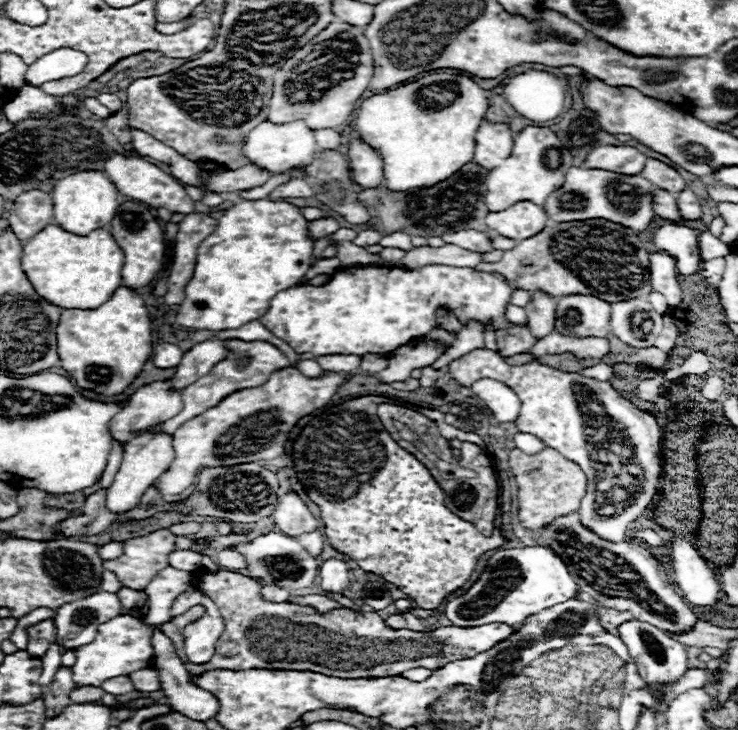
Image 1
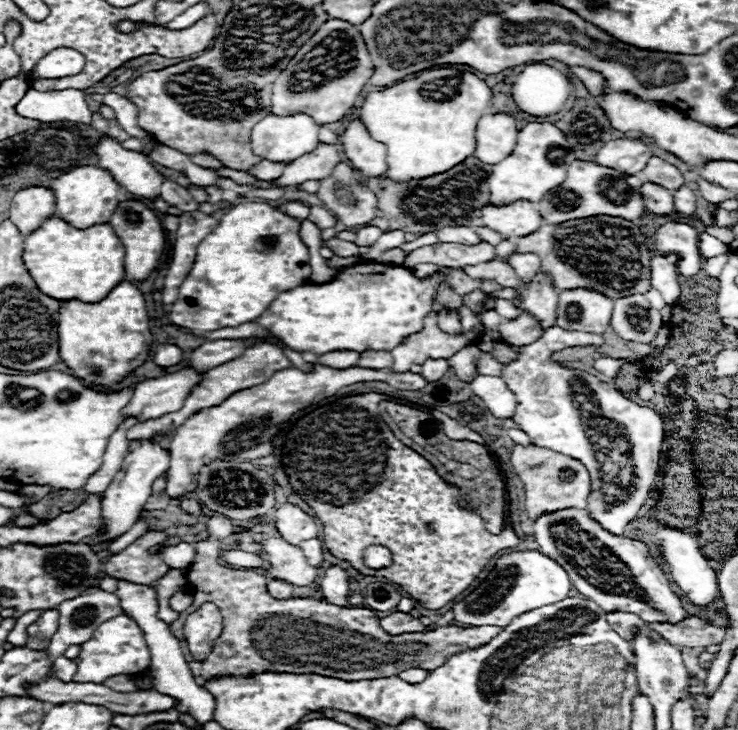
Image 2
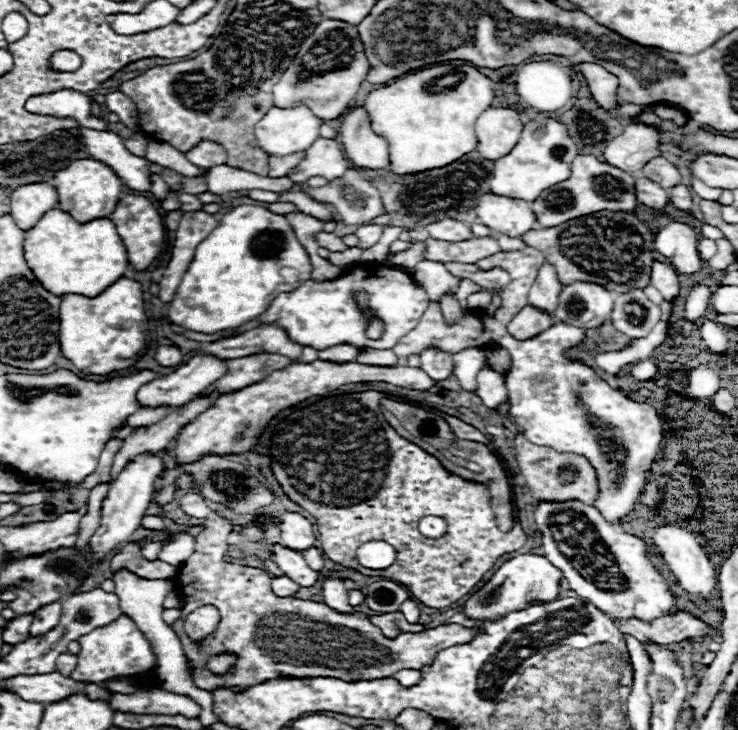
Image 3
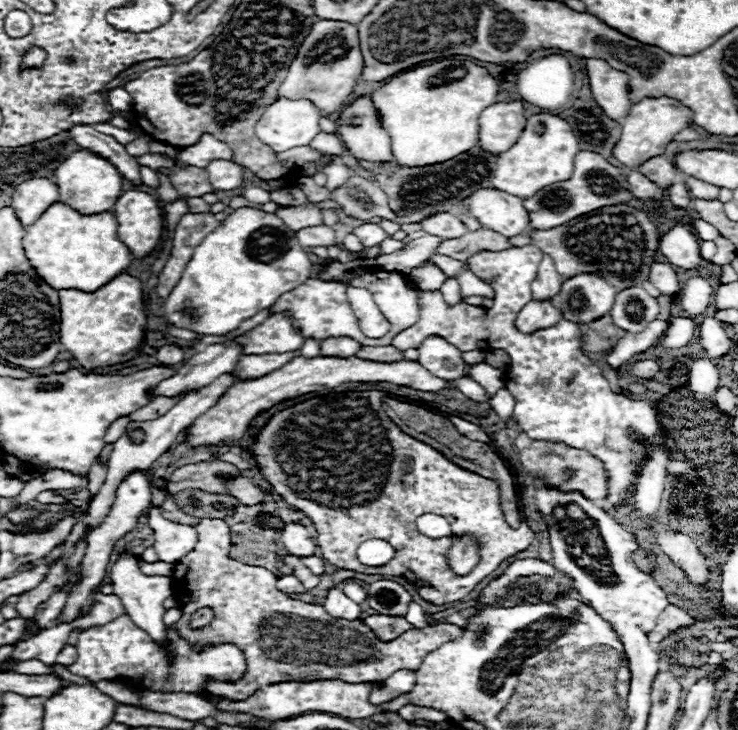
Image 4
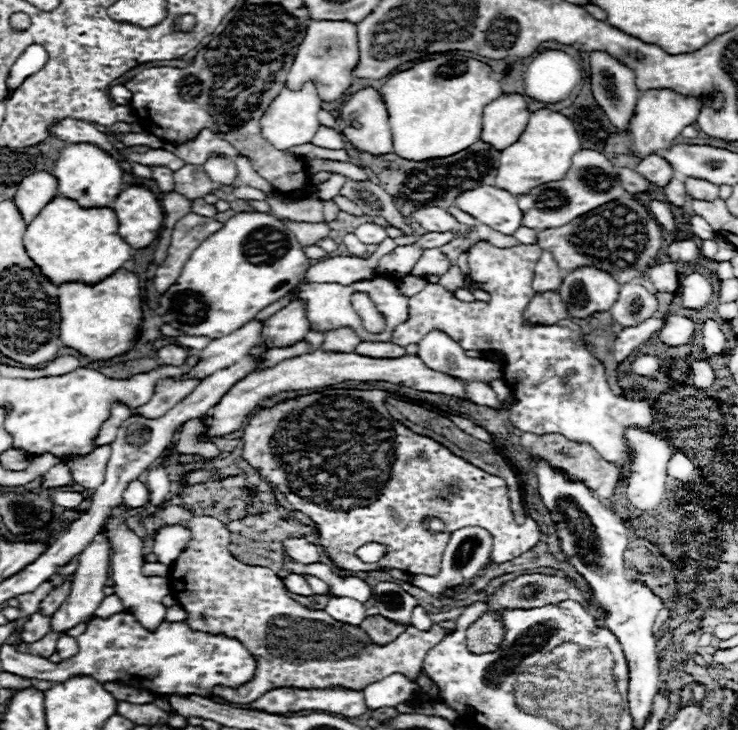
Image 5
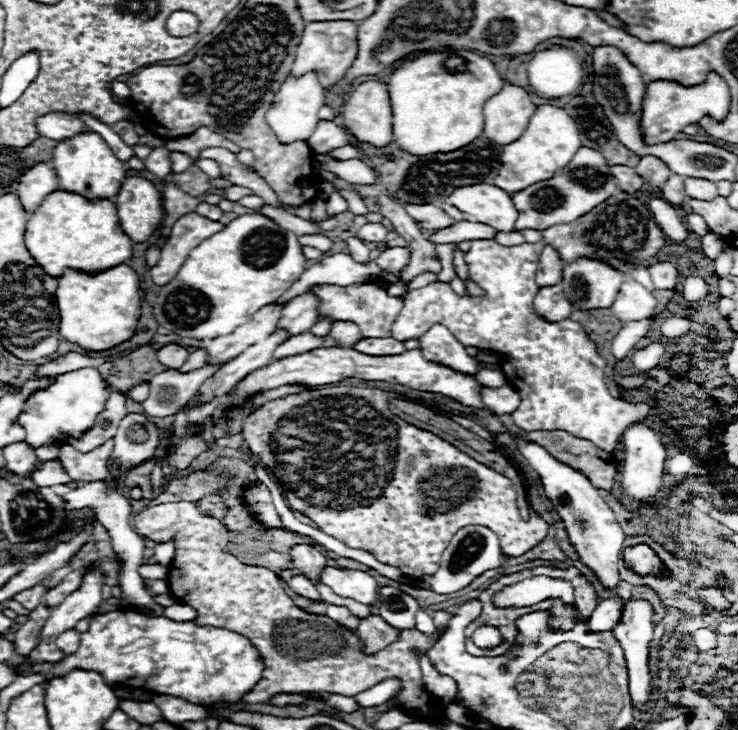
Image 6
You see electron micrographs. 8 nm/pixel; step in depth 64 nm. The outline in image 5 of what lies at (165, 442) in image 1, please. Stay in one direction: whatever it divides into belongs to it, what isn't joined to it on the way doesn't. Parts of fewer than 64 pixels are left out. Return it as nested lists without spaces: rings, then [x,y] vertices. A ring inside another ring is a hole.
[[[138,478],[132,480],[126,490],[122,492],[122,506],[128,510],[128,508],[140,508],[144,506],[146,502],[150,500],[150,492],[146,488],[144,482],[140,482]],[[100,530],[94,540],[88,544],[88,548],[84,548],[80,552],[80,564],[78,564],[78,570],[74,572],[74,584],[72,584],[72,590],[66,598],[66,602],[58,608],[58,612],[50,618],[50,630],[56,630],[56,632],[62,632],[62,630],[68,630],[80,622],[88,622],[94,614],[94,610],[98,608],[98,604],[102,602],[104,594],[102,594],[102,588],[106,586],[106,580],[108,580],[108,570],[110,570],[110,540],[108,540],[108,530]]]

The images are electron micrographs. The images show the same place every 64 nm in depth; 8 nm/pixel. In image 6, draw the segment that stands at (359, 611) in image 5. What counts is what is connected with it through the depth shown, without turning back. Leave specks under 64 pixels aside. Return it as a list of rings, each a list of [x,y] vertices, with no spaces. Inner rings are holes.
[[[328,604],[328,610],[326,610],[326,616],[330,616],[334,622],[350,628],[350,630],[356,630],[358,624],[360,624],[360,618],[354,616],[346,606],[336,606],[336,604]]]

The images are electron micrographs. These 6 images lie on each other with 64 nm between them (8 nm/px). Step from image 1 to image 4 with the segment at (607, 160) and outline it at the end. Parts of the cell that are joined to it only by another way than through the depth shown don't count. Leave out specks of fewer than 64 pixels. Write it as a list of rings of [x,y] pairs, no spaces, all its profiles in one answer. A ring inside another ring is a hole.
[[[644,98],[642,102],[634,104],[628,112],[628,116],[624,118],[622,124],[622,136],[618,140],[618,144],[612,148],[612,156],[626,166],[628,170],[638,168],[644,160],[650,160],[650,156],[660,156],[666,148],[666,144],[674,138],[674,134],[678,134],[680,130],[684,130],[686,126],[692,124],[692,110],[686,108],[684,104],[680,104],[674,98]]]

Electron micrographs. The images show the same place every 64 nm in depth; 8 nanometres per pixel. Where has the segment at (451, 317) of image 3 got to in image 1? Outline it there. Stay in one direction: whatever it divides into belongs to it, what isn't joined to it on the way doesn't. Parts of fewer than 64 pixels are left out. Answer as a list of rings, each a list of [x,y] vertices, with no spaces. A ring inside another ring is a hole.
[[[436,326],[432,332],[430,332],[430,342],[442,342],[446,348],[450,348],[450,344],[454,342],[454,336],[450,336],[448,332],[444,332],[440,326]]]

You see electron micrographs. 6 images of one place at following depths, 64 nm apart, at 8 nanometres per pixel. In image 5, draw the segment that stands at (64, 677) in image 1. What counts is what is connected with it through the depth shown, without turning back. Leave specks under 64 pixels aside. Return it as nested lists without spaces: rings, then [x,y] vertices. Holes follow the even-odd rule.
[[[62,636],[58,640],[58,656],[60,656],[60,660],[68,660],[70,656],[76,656],[76,652],[78,652],[78,642],[74,638]]]

